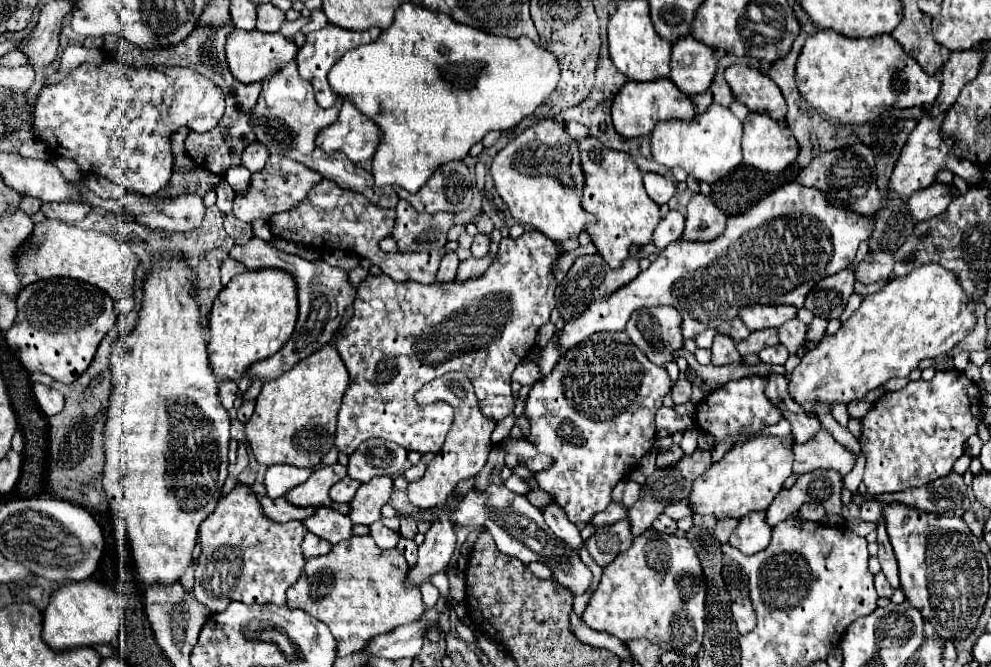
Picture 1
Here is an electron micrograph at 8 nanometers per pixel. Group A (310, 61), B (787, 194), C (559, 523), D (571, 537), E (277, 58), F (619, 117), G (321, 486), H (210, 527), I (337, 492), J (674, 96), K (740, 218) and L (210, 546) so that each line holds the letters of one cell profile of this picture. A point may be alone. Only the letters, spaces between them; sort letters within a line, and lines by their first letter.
A
B K
C D
E
F J
G
H L
I

